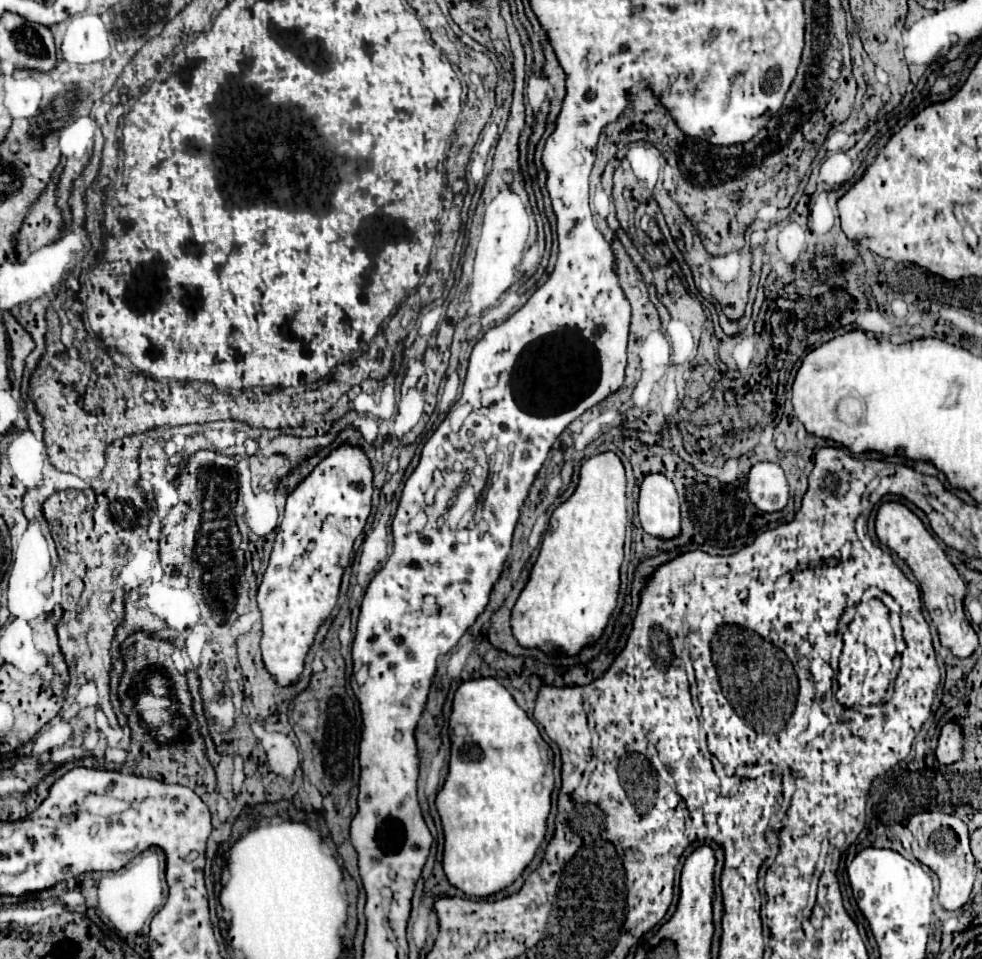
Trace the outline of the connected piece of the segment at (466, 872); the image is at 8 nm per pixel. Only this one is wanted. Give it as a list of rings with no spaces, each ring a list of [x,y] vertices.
[[[475,678],[475,680],[467,680],[463,682],[453,696],[453,708],[451,708],[451,716],[449,716],[449,736],[451,736],[451,760],[449,760],[449,774],[445,778],[443,788],[439,790],[437,798],[435,798],[435,806],[437,812],[441,816],[441,824],[443,824],[443,834],[445,834],[445,846],[443,846],[443,870],[447,874],[447,880],[459,888],[461,892],[465,892],[467,896],[489,896],[495,894],[503,888],[507,888],[523,870],[525,866],[533,860],[539,844],[545,838],[545,822],[551,810],[551,792],[553,792],[553,750],[549,748],[549,744],[541,738],[539,728],[535,726],[535,722],[517,706],[517,702],[513,700],[513,696],[503,688],[501,682],[497,682],[495,678]]]

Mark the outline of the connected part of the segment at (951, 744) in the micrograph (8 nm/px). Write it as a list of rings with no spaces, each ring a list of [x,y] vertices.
[[[947,722],[941,728],[941,734],[937,740],[937,750],[935,750],[939,764],[951,766],[951,764],[959,762],[963,758],[963,748],[965,748],[963,744],[965,744],[965,732],[963,732],[961,724]]]

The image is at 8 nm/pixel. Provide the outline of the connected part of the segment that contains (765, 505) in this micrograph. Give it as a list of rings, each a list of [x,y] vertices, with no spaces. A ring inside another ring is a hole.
[[[757,462],[747,478],[751,502],[763,512],[783,510],[789,500],[785,472],[775,462]]]

